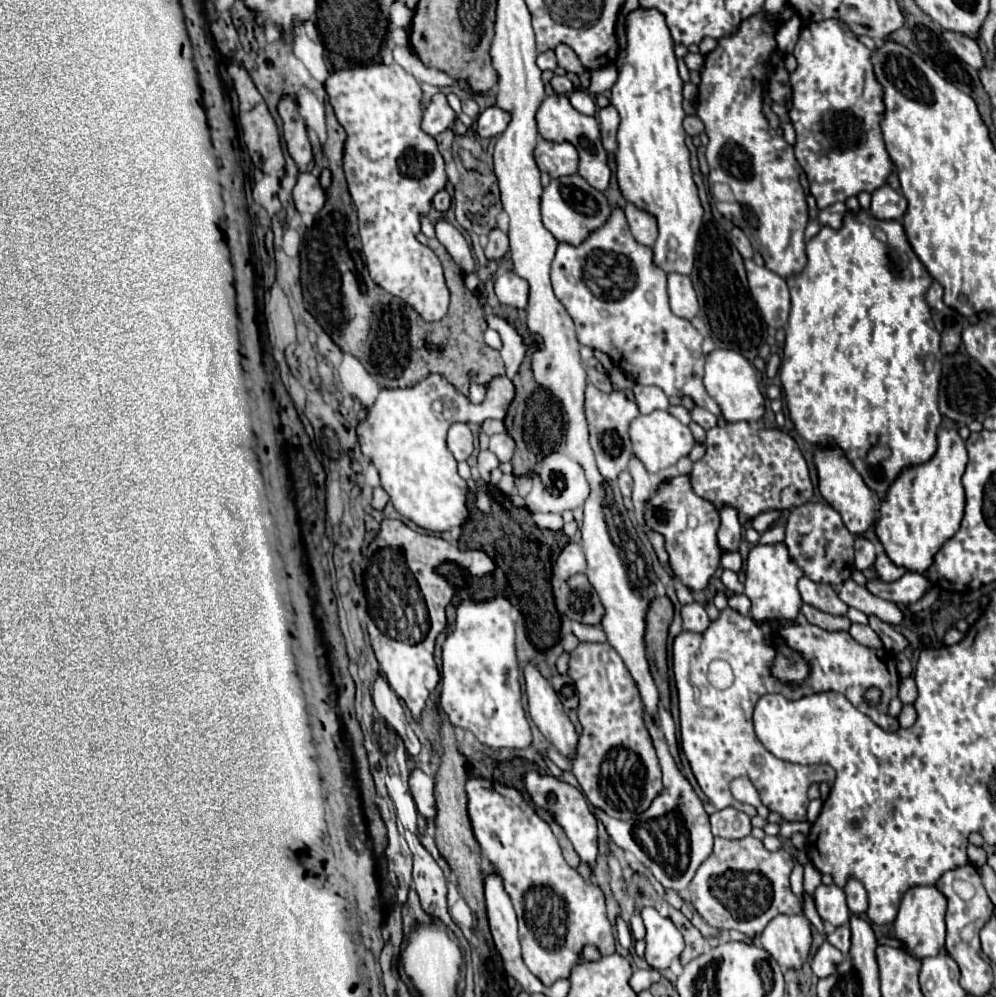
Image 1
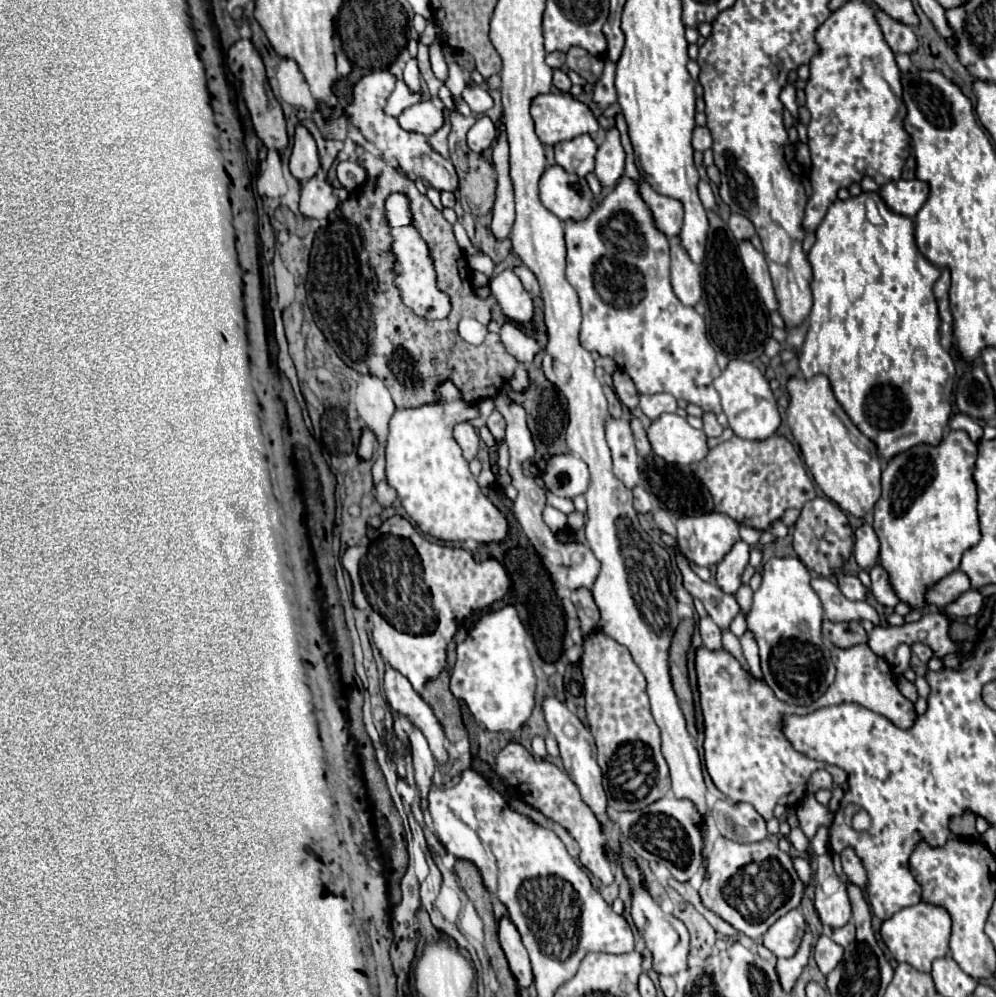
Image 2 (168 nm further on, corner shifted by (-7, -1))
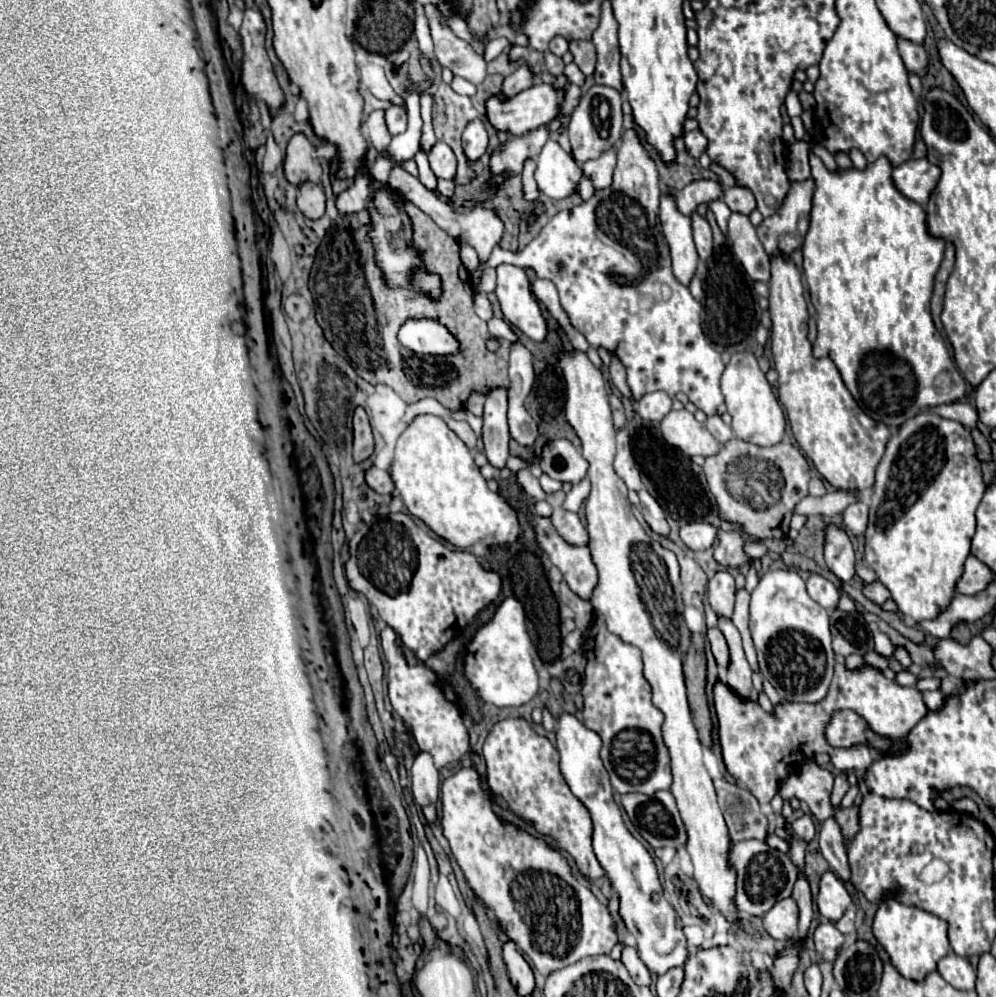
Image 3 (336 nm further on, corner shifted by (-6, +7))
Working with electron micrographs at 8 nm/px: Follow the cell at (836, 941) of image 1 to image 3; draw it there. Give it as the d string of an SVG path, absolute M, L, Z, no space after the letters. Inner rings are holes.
M851 905L851 907L845 911L845 915L837 921L837 929L839 929L843 935L855 931L855 907L853 907L853 905Z

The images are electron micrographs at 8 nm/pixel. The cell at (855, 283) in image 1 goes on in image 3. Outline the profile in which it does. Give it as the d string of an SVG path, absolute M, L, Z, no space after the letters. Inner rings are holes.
M813 153L809 161L815 191L809 231L803 243L803 269L817 309L819 333L813 343L813 355L831 357L859 407L889 427L899 427L933 405L961 399L965 395L965 381L929 311L933 279L943 261L945 239L933 237L927 229L925 209L899 193L891 177L893 165L885 155L867 163L863 171L855 167L829 171Z

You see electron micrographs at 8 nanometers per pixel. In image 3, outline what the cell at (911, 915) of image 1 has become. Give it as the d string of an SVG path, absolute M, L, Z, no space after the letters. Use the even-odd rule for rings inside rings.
M885 899L873 919L873 935L889 955L891 965L911 981L923 981L927 973L937 969L937 961L945 957L951 947L947 939L947 923L923 909L903 905L895 899Z

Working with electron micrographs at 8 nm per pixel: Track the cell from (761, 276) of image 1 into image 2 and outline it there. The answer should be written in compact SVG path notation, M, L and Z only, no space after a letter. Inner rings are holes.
M744 241L744 243L740 243L740 257L742 257L744 269L750 277L750 281L756 285L768 311L778 311L778 299L774 293L774 285L772 285L772 279L768 273L768 263L766 263L764 255L760 251L756 251L750 241Z

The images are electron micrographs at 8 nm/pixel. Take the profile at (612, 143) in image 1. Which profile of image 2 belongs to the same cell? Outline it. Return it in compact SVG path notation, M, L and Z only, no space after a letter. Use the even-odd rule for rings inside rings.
M610 127L604 133L604 141L598 145L596 153L596 177L604 187L614 187L624 175L624 159L626 153L620 143L620 133L616 127Z

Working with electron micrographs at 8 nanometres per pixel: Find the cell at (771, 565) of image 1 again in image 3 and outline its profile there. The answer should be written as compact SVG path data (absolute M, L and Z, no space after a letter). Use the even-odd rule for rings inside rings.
M771 569L751 593L749 629L757 649L761 675L791 703L819 703L825 699L835 665L831 649L829 613L805 591L795 569Z

